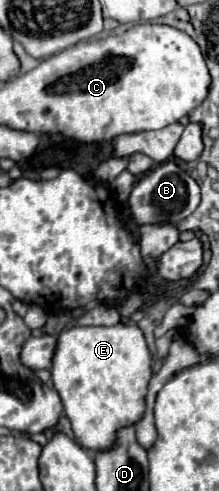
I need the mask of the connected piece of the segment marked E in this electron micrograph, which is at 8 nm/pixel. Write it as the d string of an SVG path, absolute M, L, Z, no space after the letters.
M76 325L58 335L50 373L78 443L90 451L100 451L114 445L114 435L122 425L134 425L142 417L144 395L152 377L152 355L138 325Z

